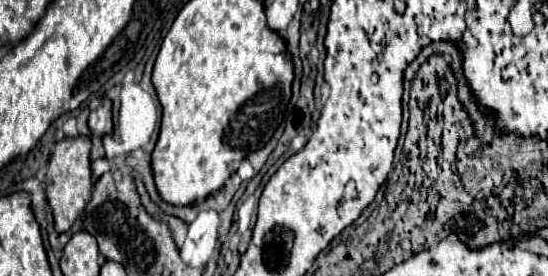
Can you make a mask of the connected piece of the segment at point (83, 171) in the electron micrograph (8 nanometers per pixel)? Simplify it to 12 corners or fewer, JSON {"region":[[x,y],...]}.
{"region":[[89,138],[55,144],[45,174],[57,232],[91,200]]}

